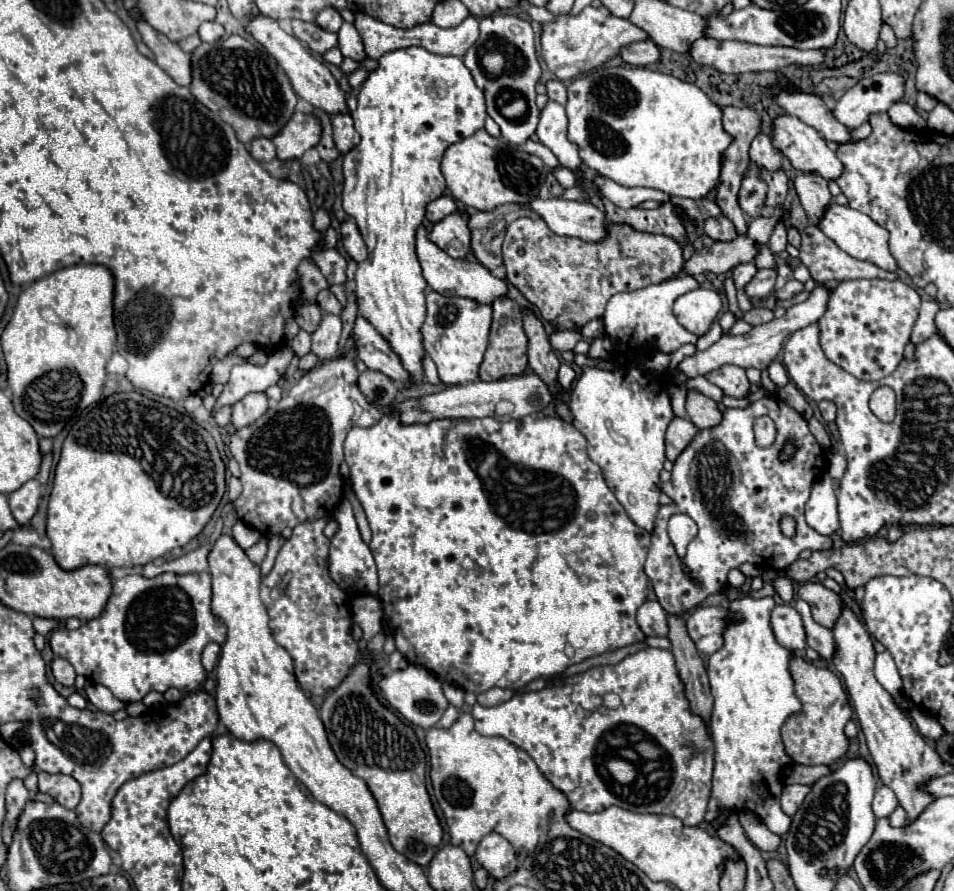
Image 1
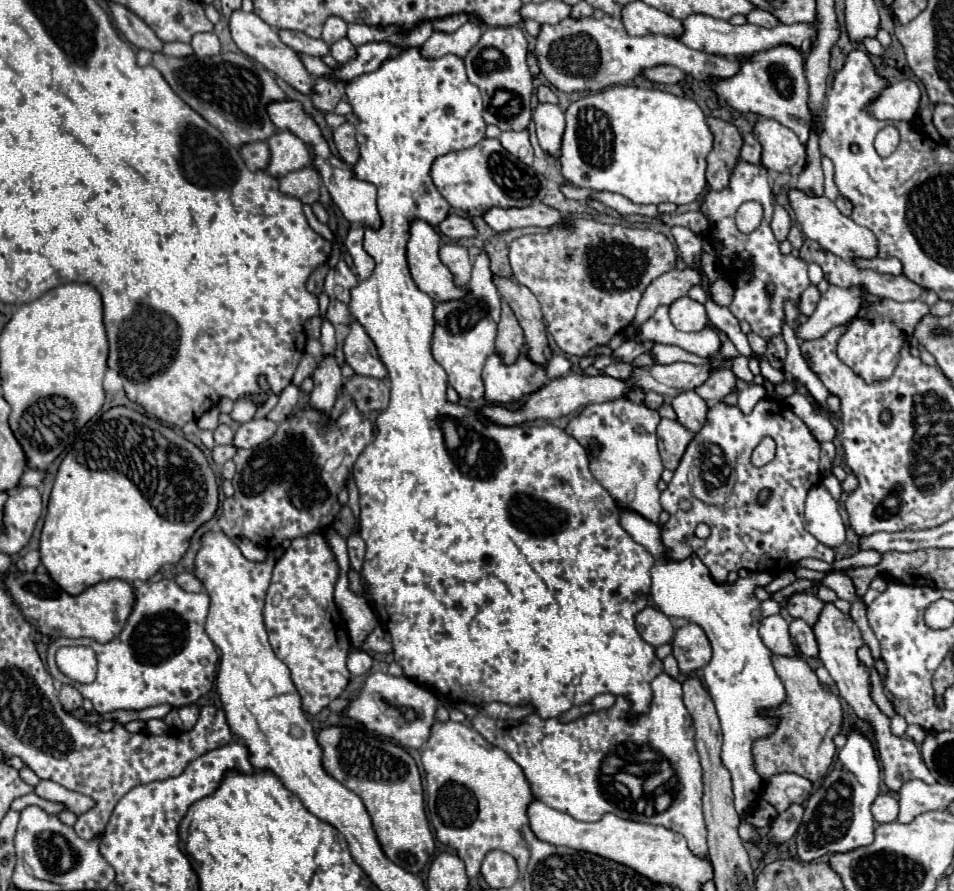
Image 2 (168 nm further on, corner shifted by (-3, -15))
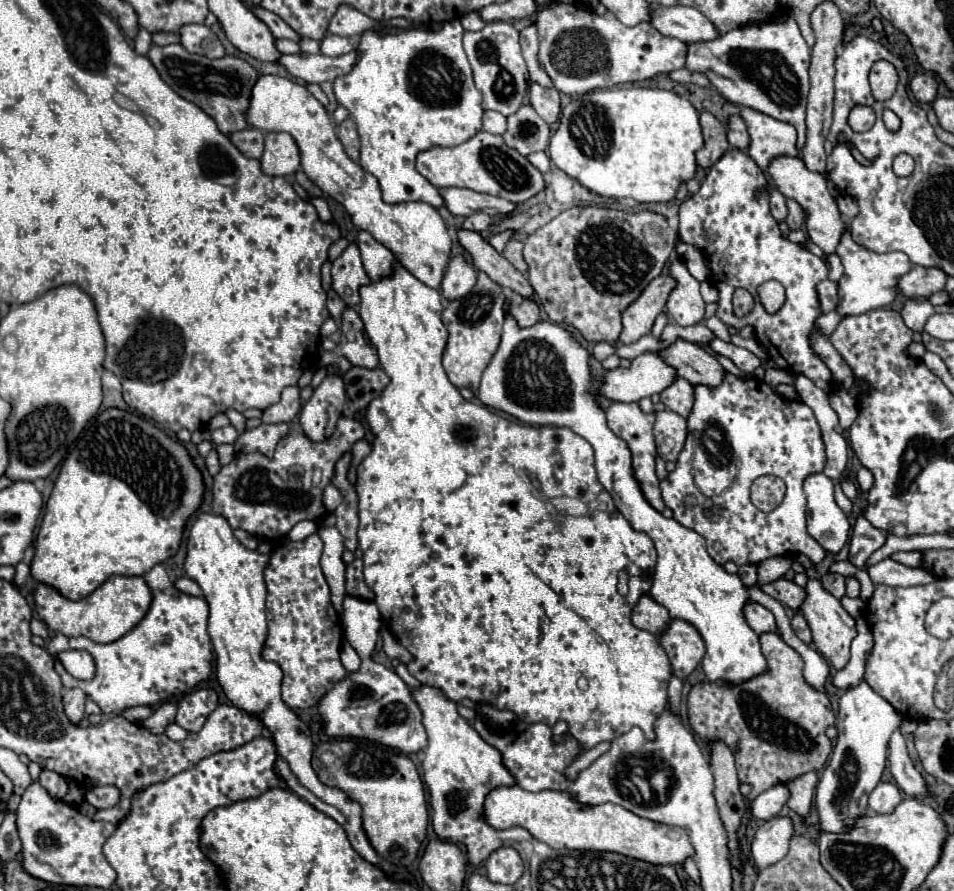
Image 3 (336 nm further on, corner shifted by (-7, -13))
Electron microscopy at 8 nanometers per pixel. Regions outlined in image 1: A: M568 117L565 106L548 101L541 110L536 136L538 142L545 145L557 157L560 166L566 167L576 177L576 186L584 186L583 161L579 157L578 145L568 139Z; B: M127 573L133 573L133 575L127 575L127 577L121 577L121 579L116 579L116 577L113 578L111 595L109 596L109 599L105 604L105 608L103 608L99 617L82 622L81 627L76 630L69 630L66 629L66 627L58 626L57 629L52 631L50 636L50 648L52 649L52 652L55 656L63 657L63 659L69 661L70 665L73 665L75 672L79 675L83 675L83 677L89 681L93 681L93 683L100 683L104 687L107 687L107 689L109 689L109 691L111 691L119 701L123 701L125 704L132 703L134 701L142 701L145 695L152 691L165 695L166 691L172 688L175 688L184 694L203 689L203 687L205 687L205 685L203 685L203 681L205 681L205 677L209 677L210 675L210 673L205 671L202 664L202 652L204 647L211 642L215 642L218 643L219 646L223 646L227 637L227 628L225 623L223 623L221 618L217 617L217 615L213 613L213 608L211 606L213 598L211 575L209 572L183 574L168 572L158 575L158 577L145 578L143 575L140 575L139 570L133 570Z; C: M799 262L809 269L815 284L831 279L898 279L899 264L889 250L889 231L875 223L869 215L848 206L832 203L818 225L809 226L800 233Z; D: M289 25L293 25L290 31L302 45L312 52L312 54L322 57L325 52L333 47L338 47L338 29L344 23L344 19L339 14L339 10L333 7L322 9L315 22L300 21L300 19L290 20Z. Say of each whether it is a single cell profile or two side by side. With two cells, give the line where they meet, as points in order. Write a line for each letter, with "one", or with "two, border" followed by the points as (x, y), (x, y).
A: one
B: one
C: two, border (818, 225), (827, 236), (848, 254), (861, 260), (873, 262), (884, 270), (895, 272)
D: two, border (314, 23), (326, 30), (337, 33)

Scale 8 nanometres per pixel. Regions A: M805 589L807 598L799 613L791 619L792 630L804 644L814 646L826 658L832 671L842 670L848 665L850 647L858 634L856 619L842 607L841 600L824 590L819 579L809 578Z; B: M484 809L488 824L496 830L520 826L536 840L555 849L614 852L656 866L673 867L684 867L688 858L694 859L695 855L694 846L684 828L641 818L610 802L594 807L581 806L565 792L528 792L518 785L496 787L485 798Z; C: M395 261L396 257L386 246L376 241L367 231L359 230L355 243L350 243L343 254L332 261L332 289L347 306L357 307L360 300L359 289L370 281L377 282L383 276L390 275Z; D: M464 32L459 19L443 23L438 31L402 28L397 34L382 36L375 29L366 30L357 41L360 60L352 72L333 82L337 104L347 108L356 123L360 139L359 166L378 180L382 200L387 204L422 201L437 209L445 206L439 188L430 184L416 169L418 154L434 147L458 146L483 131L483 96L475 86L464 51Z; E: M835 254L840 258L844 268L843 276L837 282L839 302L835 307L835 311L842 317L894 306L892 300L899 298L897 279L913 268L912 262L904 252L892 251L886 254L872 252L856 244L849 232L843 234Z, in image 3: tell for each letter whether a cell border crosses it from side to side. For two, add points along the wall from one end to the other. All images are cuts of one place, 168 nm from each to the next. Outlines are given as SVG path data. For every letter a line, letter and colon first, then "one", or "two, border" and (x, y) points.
A: two, border (799, 613), (809, 626), (813, 645)
B: one
C: two, border (354, 243), (357, 245), (363, 270), (371, 280)
D: one
E: one

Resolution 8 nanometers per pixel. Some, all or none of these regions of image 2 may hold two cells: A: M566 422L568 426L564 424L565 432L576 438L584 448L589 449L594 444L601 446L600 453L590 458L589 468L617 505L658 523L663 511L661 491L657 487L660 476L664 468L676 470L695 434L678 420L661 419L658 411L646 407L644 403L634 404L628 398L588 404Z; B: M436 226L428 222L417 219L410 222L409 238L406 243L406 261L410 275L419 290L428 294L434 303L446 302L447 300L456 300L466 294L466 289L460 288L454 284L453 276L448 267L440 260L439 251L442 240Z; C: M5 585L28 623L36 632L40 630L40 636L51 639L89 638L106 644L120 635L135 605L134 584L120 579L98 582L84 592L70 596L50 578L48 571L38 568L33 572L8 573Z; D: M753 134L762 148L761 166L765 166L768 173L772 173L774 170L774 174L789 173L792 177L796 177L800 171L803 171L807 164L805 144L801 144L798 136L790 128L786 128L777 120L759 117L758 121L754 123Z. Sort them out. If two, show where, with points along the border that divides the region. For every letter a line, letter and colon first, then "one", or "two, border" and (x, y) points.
A: two, border (661, 419), (657, 424), (655, 434), (659, 458), (664, 467)
B: one
C: one
D: one

